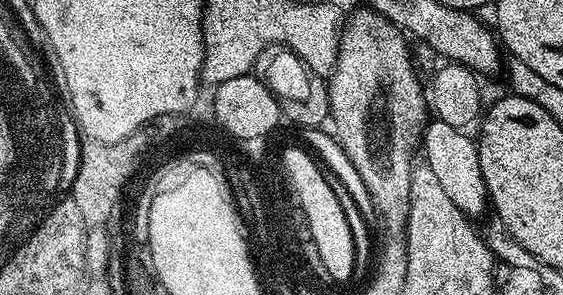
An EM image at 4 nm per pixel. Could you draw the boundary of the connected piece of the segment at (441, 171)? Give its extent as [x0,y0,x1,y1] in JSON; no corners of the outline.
[422,118,490,218]

